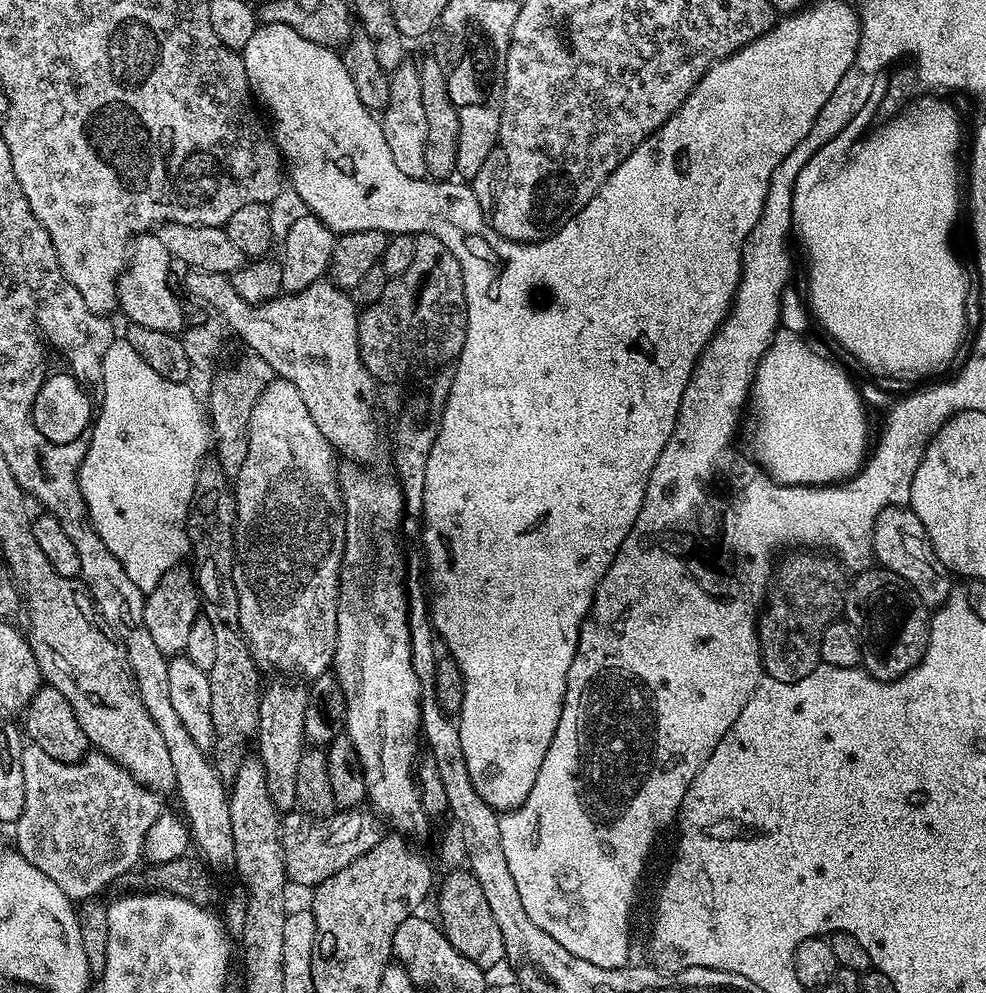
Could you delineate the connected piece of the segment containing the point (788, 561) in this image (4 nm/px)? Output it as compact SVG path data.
M796 550L793 556L779 561L778 571L771 581L766 599L758 612L756 635L760 638L760 663L767 679L778 682L798 682L820 667L820 647L826 626L841 619L846 591L846 569L835 555L824 550Z

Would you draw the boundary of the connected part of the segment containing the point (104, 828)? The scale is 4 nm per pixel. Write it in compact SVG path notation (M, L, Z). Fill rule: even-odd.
M25 743L22 750L22 786L26 790L26 802L23 803L22 814L16 819L14 825L14 831L16 831L15 851L20 852L22 858L26 858L26 862L30 862L30 866L38 866L38 870L42 870L42 874L46 874L46 878L50 878L50 882L55 882L58 890L62 890L62 894L66 894L74 902L83 902L99 897L100 891L107 884L115 885L122 874L133 871L141 863L146 842L146 830L150 830L154 818L158 818L162 811L161 797L157 793L152 792L144 784L139 784L126 769L115 764L110 757L95 750L89 751L88 755L76 764L67 764L58 762L58 758L50 758L50 754L46 754L46 750L42 750L37 744Z

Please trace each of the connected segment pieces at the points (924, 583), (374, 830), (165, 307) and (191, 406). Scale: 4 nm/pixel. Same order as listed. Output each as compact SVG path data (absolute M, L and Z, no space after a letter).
M911 507L887 508L878 514L872 531L872 555L879 567L898 574L898 578L902 578L911 588L916 589L922 602L930 610L944 604L954 590L953 577L944 567L944 563L932 553L930 538L922 522L918 522L918 514L914 514Z
M364 806L337 810L331 816L310 816L303 810L287 813L280 822L280 845L287 879L311 889L338 874L338 870L378 846L382 839L380 824L381 817Z
M155 234L141 235L135 241L126 271L116 280L119 311L121 313L124 311L131 323L147 326L150 330L162 330L166 334L180 334L185 331L185 305L181 298L179 300L172 293L172 284L168 281L172 267L174 267L172 256Z
M126 338L113 339L112 345L106 350L102 399L98 404L96 422L92 425L92 441L80 467L80 489L82 498L88 503L88 518L92 521L98 538L102 538L102 542L106 542L106 550L110 550L110 554L114 554L114 558L118 558L118 562L122 562L122 570L126 570L126 574L130 574L130 582L134 582L134 586L138 586L138 590L142 590L146 594L152 592L154 586L158 586L158 582L162 582L162 574L166 574L166 570L177 567L183 561L180 559L183 556L187 557L190 552L188 511L192 508L196 474L200 471L202 461L205 459L205 457L203 458L204 451L207 448L209 451L210 448L210 424L206 419L201 397L199 400L188 387L187 383L170 382L158 375L147 362L142 362L142 354L138 354L138 350L134 350L134 346L130 346L130 342Z

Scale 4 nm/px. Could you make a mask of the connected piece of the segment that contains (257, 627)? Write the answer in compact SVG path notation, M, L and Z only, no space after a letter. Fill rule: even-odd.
M273 378L266 390L262 390L262 398L254 402L248 437L250 446L246 446L246 462L242 462L242 470L238 470L234 477L236 557L232 577L238 590L240 629L250 646L252 657L261 669L277 668L280 672L297 672L298 675L305 676L300 678L311 682L331 669L332 656L336 653L336 600L340 597L340 566L344 558L344 494L340 491L338 471L335 468L337 457L332 445L326 442L326 438L322 438L322 430L314 426L314 418L310 418L310 410L306 410L306 402L302 402L296 387L279 378Z

